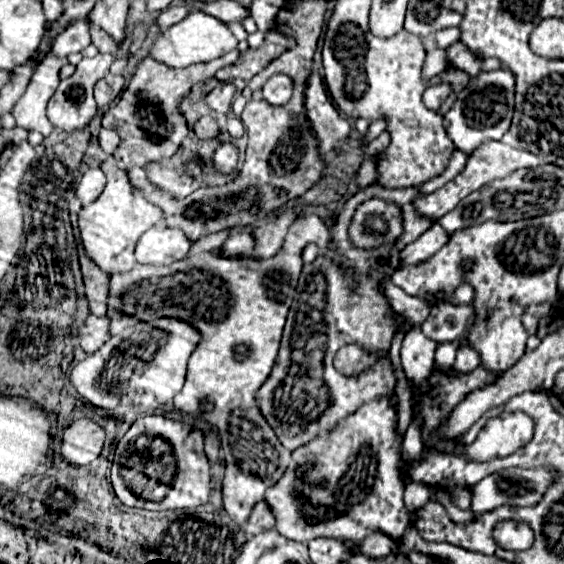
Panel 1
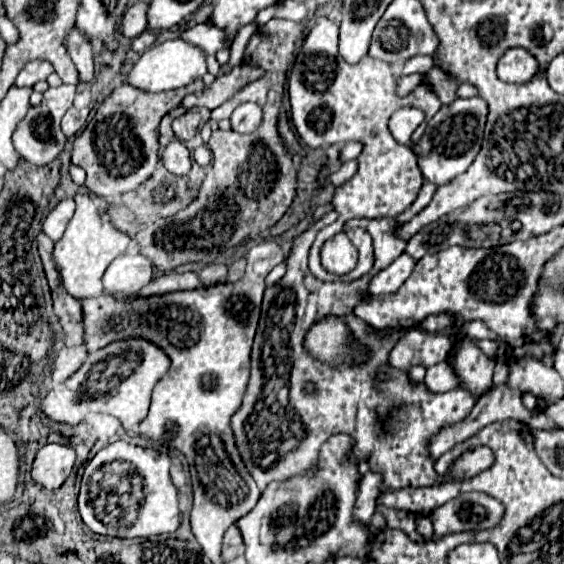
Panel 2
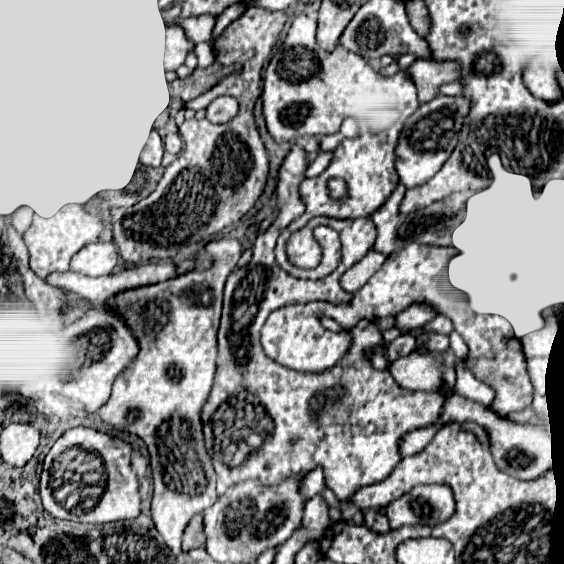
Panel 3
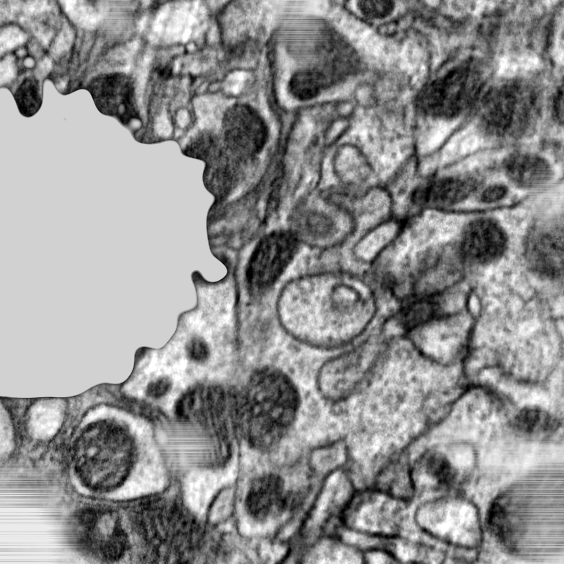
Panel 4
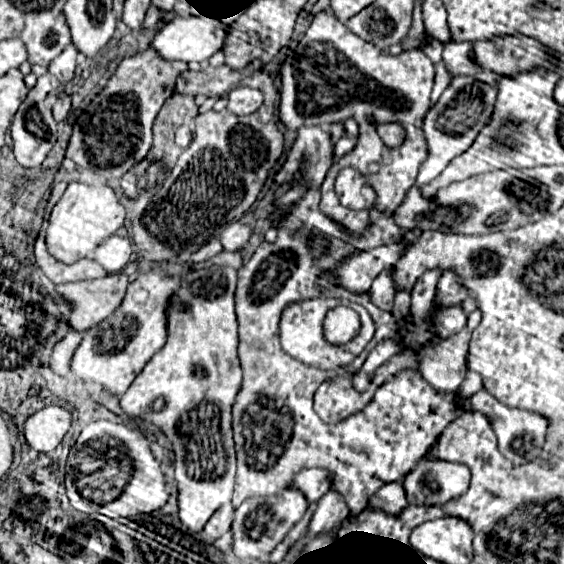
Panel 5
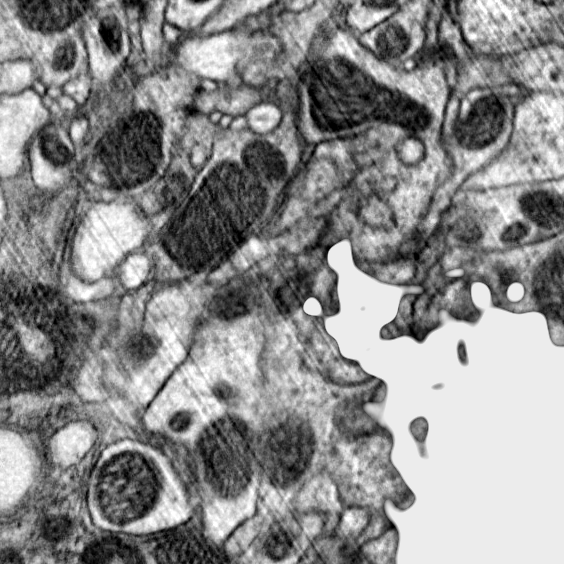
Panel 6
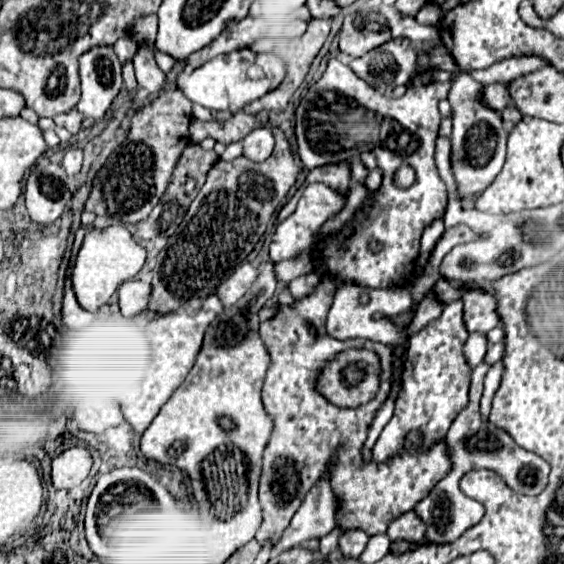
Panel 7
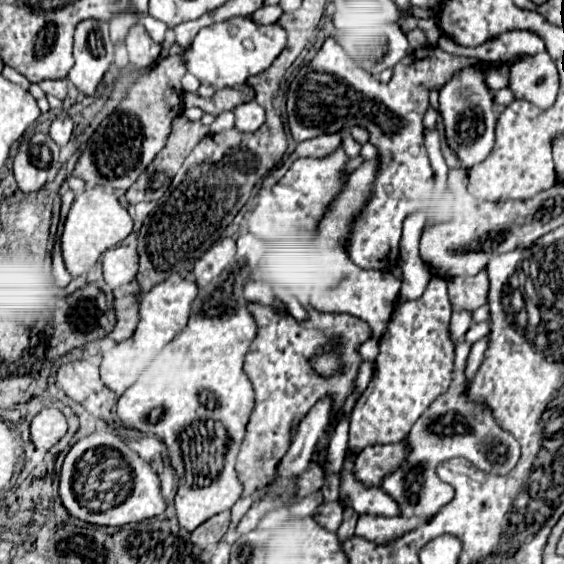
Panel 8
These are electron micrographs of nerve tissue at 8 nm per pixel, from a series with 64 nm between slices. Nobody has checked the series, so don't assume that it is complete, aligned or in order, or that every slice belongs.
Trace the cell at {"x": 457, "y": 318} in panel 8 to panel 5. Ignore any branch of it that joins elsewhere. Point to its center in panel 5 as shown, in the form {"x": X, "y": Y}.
{"x": 450, "y": 320}

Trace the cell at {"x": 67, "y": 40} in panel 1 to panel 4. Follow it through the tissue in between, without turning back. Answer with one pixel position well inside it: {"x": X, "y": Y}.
{"x": 10, "y": 37}

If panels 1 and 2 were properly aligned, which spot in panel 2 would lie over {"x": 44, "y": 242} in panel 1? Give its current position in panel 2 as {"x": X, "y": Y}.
{"x": 10, "y": 270}

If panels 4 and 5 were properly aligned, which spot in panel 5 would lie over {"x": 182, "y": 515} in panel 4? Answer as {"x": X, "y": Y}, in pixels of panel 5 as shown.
{"x": 177, "y": 532}

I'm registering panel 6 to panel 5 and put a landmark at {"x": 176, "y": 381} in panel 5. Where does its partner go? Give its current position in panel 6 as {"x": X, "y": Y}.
{"x": 196, "y": 399}

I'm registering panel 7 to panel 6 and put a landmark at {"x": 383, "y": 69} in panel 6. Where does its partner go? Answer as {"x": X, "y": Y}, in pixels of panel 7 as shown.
{"x": 375, "y": 95}

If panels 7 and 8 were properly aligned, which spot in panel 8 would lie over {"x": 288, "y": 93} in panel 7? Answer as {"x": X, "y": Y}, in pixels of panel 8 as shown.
{"x": 279, "y": 67}

